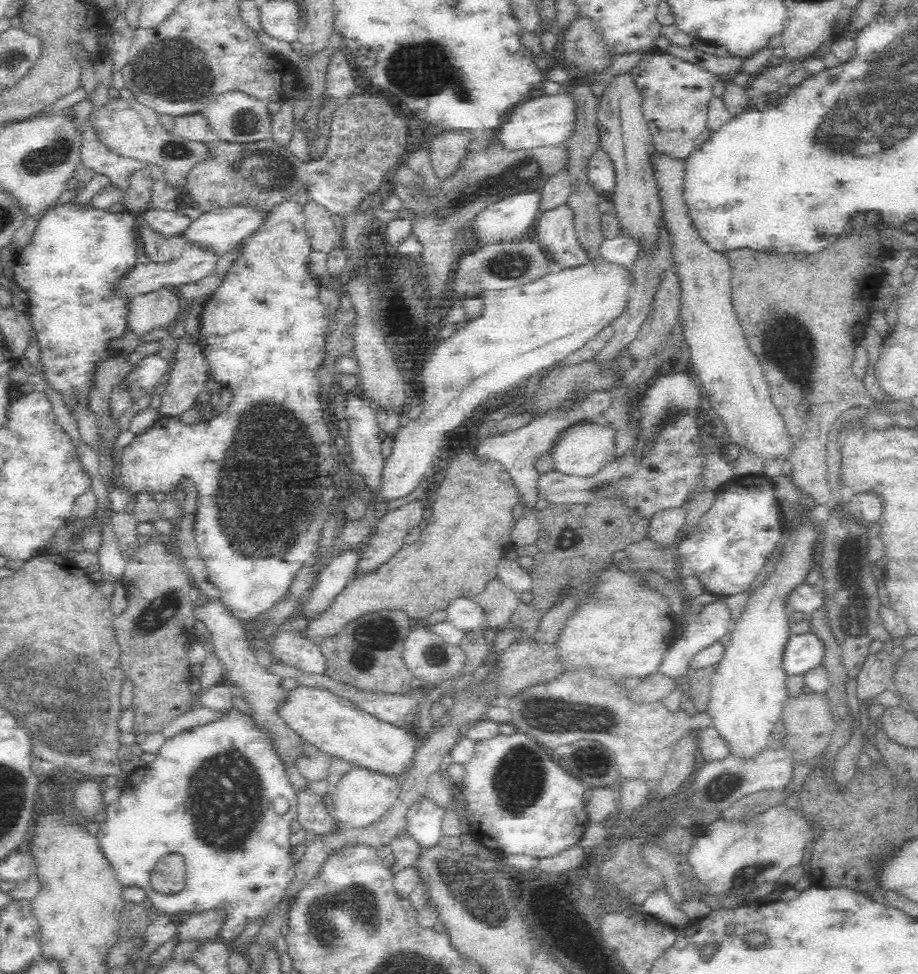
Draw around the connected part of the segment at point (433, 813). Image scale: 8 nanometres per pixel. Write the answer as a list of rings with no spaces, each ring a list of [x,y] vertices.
[[[426,796],[421,798],[408,808],[404,832],[426,849],[443,844],[440,826],[444,811]]]

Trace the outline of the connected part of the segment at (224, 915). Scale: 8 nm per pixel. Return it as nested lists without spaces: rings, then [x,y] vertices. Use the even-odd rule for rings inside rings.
[[[223,906],[193,912],[190,918],[182,920],[179,934],[184,939],[216,939],[222,925],[228,922],[228,916],[230,912],[227,912]]]

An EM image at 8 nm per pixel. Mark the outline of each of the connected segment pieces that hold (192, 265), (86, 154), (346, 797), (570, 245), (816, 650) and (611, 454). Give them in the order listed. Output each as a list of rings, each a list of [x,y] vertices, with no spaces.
[[[186,240],[179,258],[162,261],[151,260],[145,264],[138,263],[133,268],[133,272],[125,276],[126,282],[122,282],[122,291],[126,291],[128,295],[135,297],[136,295],[145,294],[165,287],[177,289],[194,281],[200,281],[216,268],[221,256],[222,254],[220,252],[201,246],[201,242]]]
[[[93,129],[86,135],[86,144],[82,148],[82,160],[90,171],[107,175],[113,185],[127,192],[130,190],[130,174],[146,166],[140,160],[115,154],[106,144],[100,142]]]
[[[352,767],[329,793],[335,817],[342,822],[343,827],[347,828],[362,828],[373,825],[390,810],[398,798],[399,781],[364,768]]]
[[[568,202],[542,211],[536,219],[539,241],[545,243],[555,259],[566,267],[576,266],[589,258],[589,250],[579,241],[576,223],[576,209]]]
[[[815,631],[794,634],[786,646],[785,669],[789,676],[806,674],[826,660],[828,645]]]
[[[574,420],[563,431],[552,446],[554,468],[568,474],[590,476],[596,474],[602,466],[606,466],[617,457],[616,442],[618,442],[617,428],[611,422],[580,423]]]

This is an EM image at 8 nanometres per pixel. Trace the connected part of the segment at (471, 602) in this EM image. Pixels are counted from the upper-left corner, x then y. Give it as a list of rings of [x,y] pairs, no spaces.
[[[464,596],[452,598],[445,610],[447,616],[446,622],[462,632],[482,627],[482,622],[485,620],[480,605],[474,599]]]

